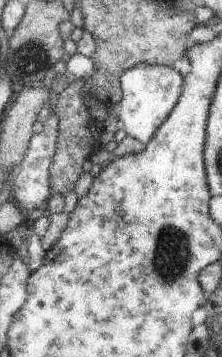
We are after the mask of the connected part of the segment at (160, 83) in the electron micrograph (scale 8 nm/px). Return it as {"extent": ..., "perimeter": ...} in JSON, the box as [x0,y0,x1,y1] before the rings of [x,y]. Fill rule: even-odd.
{"extent":[117,64,183,144],"perimeter":[[[144,64],[126,70],[119,79],[123,91],[123,98],[117,112],[119,127],[128,136],[147,144],[178,103],[182,93],[183,79],[176,70],[168,66],[152,67],[150,64]]]}

